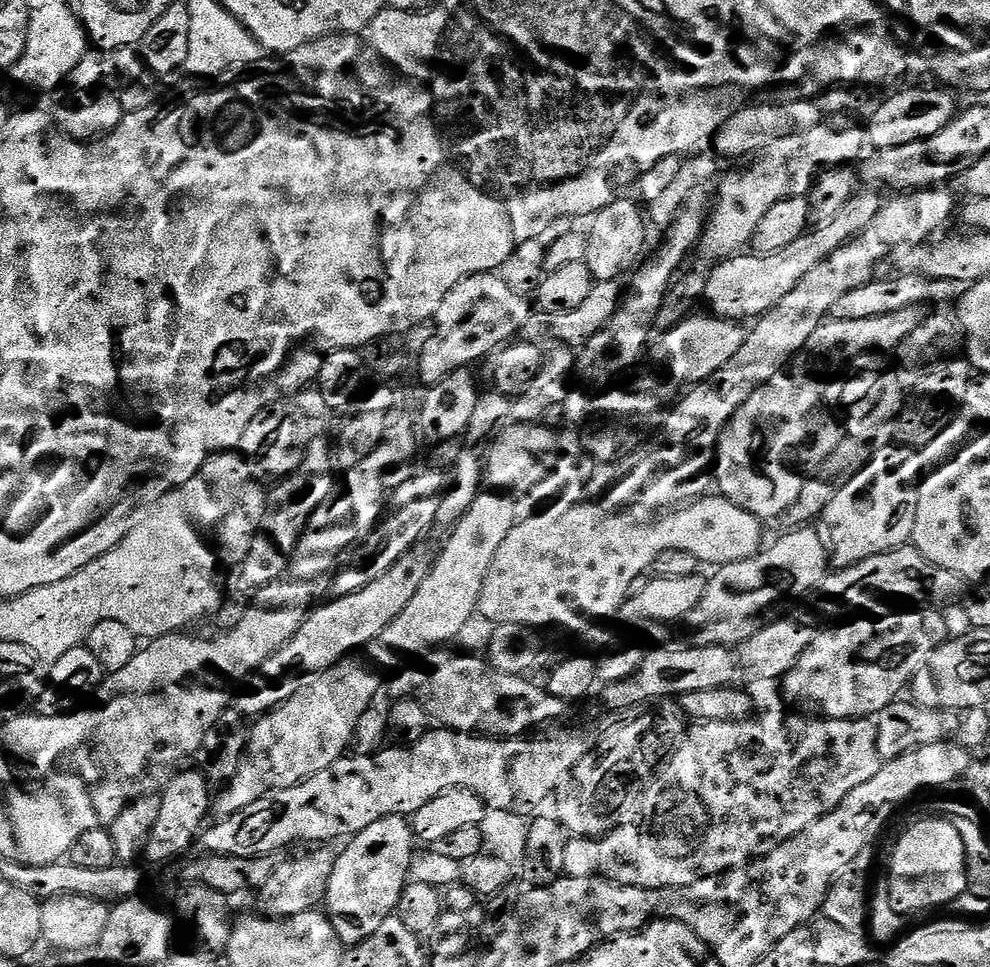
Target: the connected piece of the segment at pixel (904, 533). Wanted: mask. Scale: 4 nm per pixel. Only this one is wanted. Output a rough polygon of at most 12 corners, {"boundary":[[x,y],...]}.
{"boundary":[[893,442],[833,491],[836,568],[905,547],[925,468]]}

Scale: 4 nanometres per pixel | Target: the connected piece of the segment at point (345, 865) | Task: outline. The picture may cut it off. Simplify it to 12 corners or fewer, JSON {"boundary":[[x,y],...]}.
{"boundary":[[403,815],[355,833],[330,903],[349,933],[397,907],[414,833]]}

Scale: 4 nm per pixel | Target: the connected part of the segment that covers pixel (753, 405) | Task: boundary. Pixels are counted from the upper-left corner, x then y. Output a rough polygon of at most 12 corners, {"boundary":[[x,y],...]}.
{"boundary":[[778,375],[721,430],[719,495],[769,522],[842,435]]}

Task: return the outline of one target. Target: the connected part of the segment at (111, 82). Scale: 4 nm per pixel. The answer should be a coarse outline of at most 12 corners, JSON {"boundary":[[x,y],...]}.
{"boundary":[[85,52],[51,93],[52,123],[73,138],[122,119],[111,55]]}

